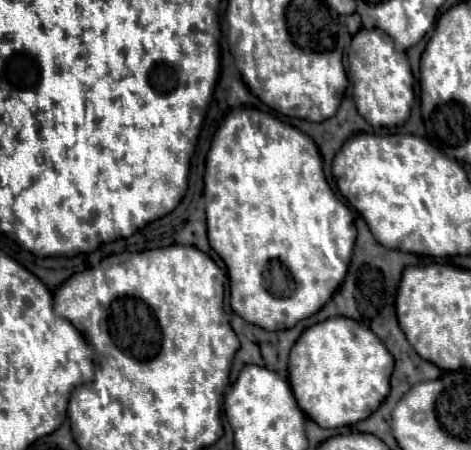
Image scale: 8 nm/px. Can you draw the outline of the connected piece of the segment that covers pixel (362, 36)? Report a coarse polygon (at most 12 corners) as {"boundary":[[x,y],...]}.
{"boundary":[[382,30],[352,38],[354,104],[402,126],[414,102],[404,52]]}

